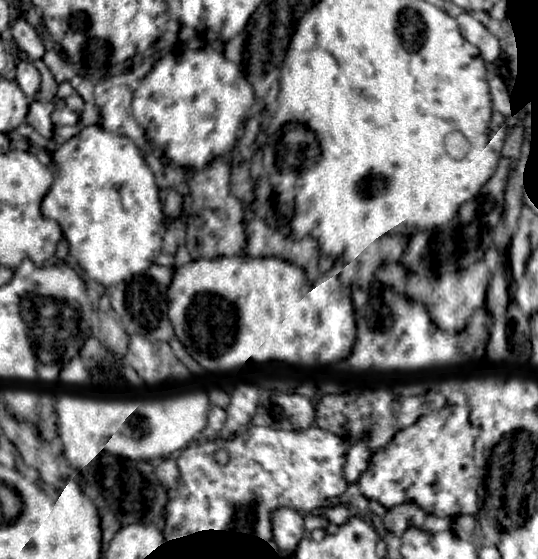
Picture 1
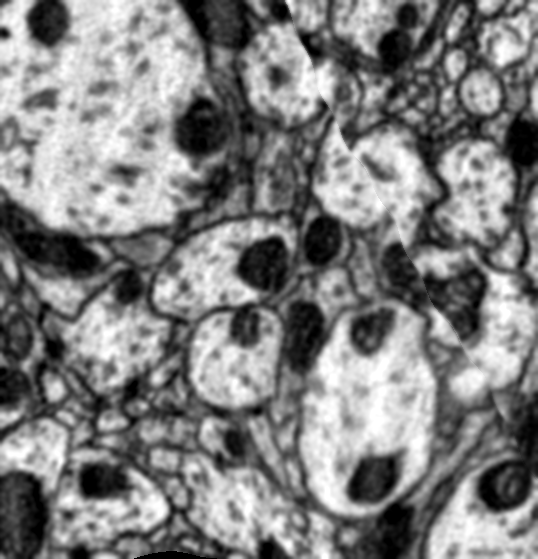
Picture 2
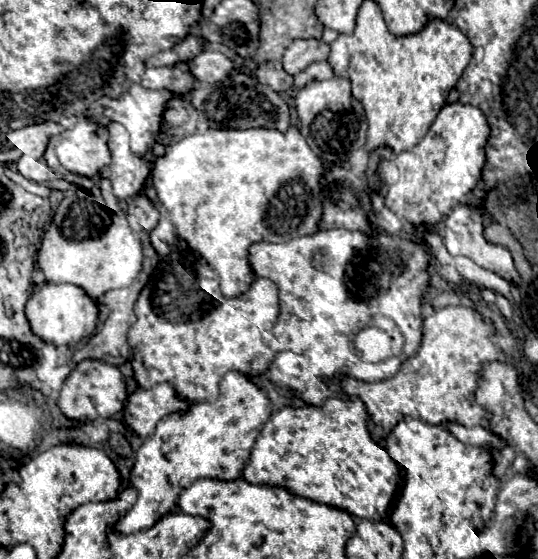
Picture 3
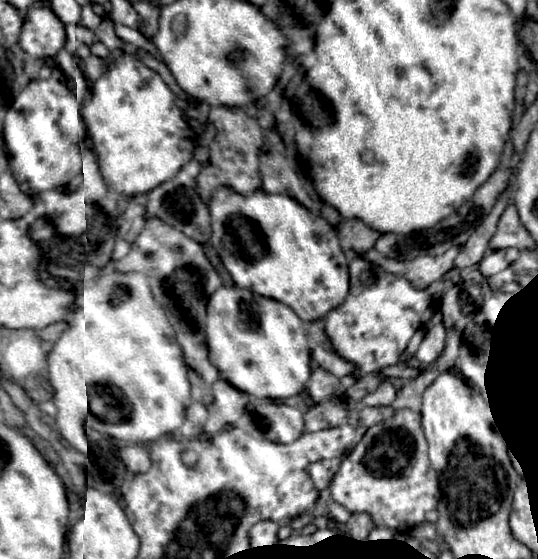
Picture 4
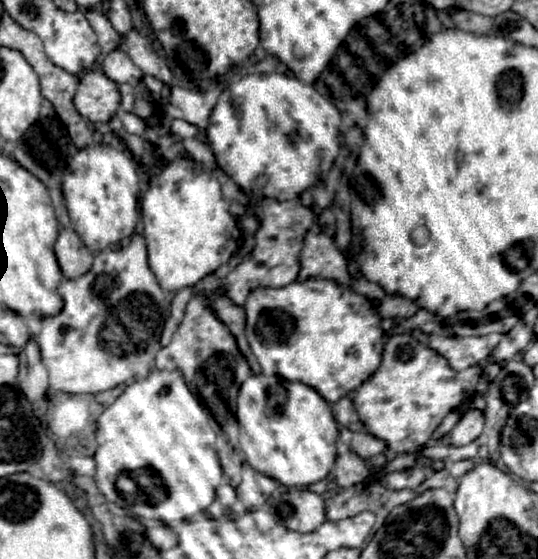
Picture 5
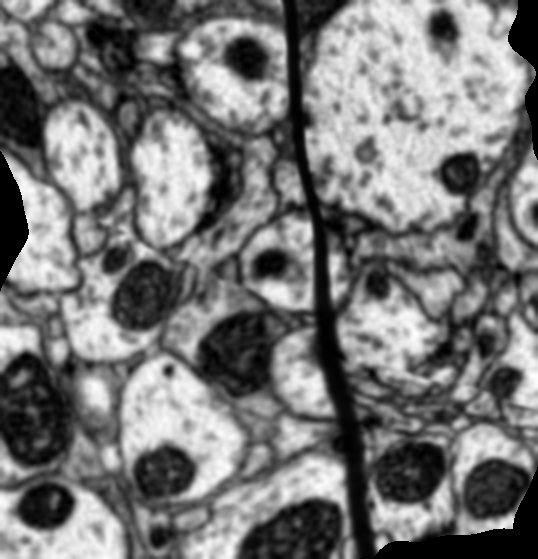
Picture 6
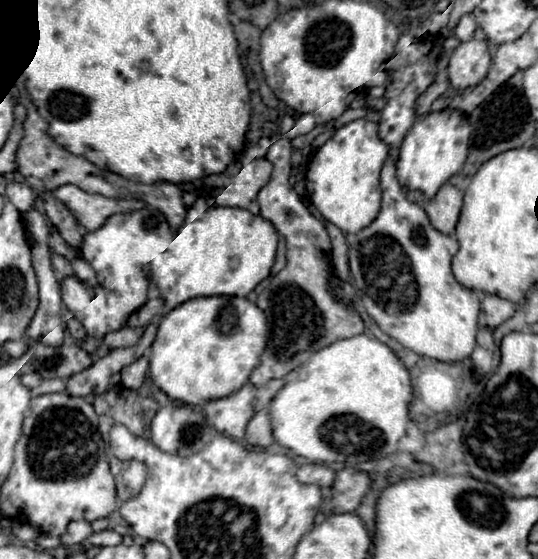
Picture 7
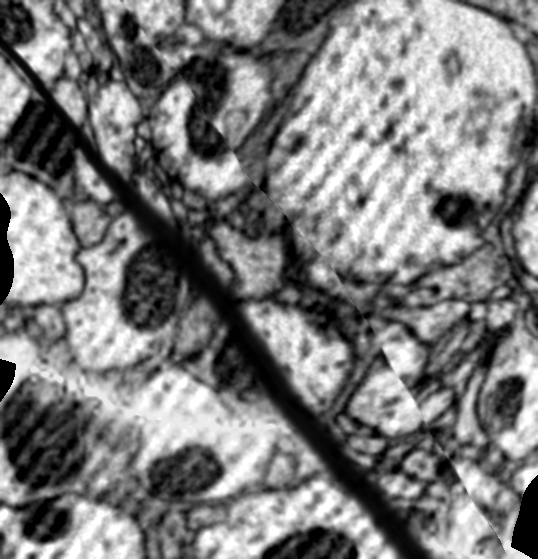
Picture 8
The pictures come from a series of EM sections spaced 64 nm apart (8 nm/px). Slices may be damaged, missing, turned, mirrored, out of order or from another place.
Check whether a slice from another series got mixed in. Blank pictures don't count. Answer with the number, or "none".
3

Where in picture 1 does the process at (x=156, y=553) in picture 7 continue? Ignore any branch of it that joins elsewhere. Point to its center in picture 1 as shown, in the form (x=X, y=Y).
(x=288, y=527)

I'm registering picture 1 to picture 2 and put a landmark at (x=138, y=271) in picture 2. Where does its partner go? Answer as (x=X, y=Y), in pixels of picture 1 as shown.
(x=370, y=290)

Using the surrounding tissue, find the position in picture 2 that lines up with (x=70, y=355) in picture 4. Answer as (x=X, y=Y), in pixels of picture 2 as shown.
(x=413, y=383)

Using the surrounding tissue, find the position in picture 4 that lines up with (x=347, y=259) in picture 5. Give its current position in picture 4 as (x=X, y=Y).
(x=298, y=180)

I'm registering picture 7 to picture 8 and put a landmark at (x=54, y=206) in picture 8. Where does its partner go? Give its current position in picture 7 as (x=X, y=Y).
(x=474, y=188)

